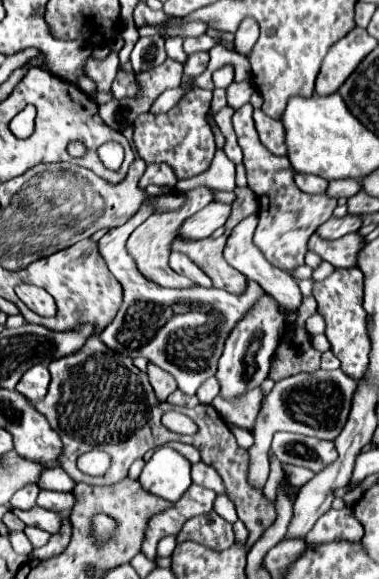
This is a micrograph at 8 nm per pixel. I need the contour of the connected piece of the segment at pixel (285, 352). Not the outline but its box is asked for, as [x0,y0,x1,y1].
[271,297,321,381]

